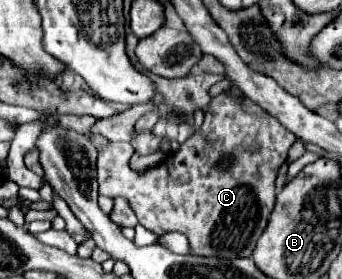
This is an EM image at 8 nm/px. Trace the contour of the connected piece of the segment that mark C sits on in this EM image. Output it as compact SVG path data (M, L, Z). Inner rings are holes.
M231 86L229 92L223 92L211 100L201 128L187 138L177 152L167 154L161 166L153 166L143 172L131 170L129 160L134 148L128 142L111 142L101 148L97 158L99 196L127 198L139 218L139 224L155 234L163 234L167 230L183 232L189 238L189 248L195 256L217 256L229 260L245 258L253 254L255 244L269 222L275 206L275 180L281 164L287 160L287 150L295 140L295 134L291 134L277 118L265 112L259 104L251 102L243 92L239 92L239 88ZM225 154L231 154L235 164L229 170L219 170L217 162Z

